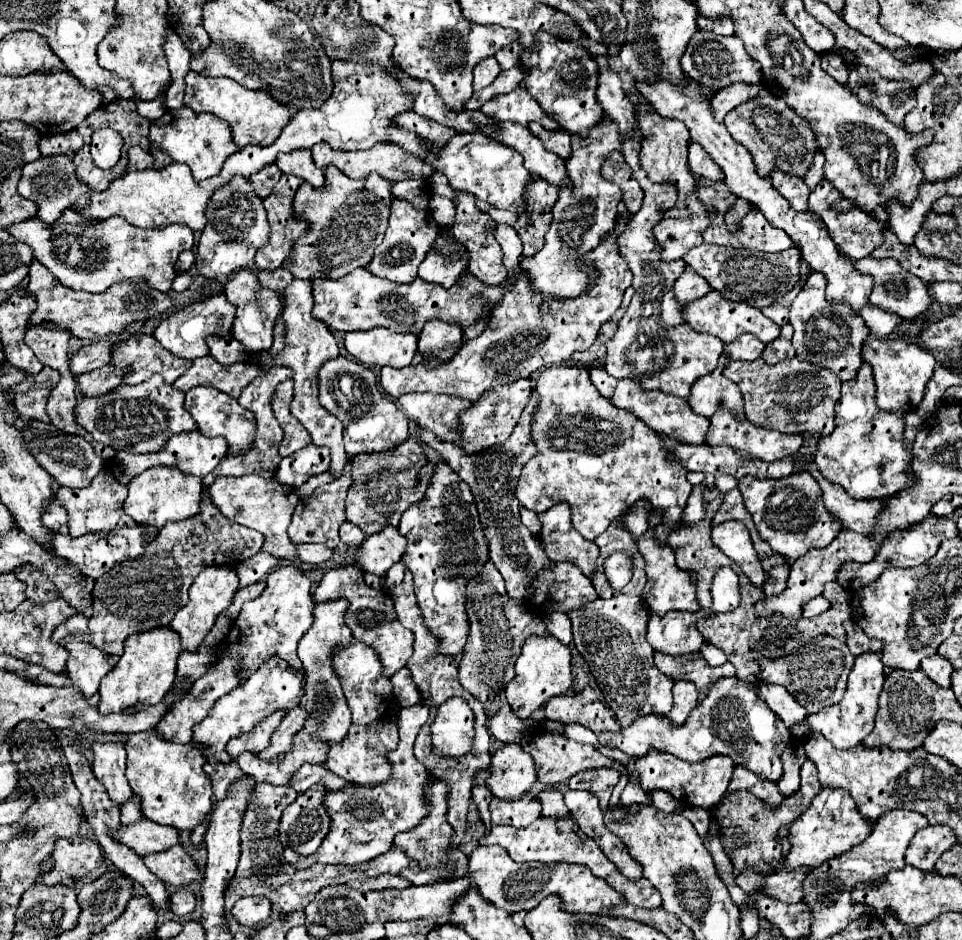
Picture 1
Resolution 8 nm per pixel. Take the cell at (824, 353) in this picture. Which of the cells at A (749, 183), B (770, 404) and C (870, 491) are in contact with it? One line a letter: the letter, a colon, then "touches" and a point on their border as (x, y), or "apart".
A: touches (841, 303)
B: touches (820, 367)
C: touches (856, 376)

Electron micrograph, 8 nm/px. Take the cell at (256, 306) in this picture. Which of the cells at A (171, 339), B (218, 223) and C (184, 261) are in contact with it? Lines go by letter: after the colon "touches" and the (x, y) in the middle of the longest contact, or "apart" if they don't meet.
A: touches (235, 310)
B: touches (235, 274)
C: apart

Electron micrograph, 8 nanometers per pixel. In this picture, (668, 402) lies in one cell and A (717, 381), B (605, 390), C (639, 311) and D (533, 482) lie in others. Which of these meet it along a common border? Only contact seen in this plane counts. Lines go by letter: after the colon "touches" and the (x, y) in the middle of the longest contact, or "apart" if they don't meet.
A: touches (695, 412)
B: touches (614, 390)
C: touches (652, 389)
D: touches (634, 414)

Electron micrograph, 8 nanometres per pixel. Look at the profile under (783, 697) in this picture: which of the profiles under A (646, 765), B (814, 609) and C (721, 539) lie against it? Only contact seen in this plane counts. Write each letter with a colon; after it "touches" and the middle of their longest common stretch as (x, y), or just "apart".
A: apart
B: apart
C: apart

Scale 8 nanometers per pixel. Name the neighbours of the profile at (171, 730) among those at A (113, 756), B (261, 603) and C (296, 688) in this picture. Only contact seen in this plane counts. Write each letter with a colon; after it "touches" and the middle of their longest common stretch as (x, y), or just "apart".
A: apart
B: touches (236, 672)
C: touches (212, 706)

